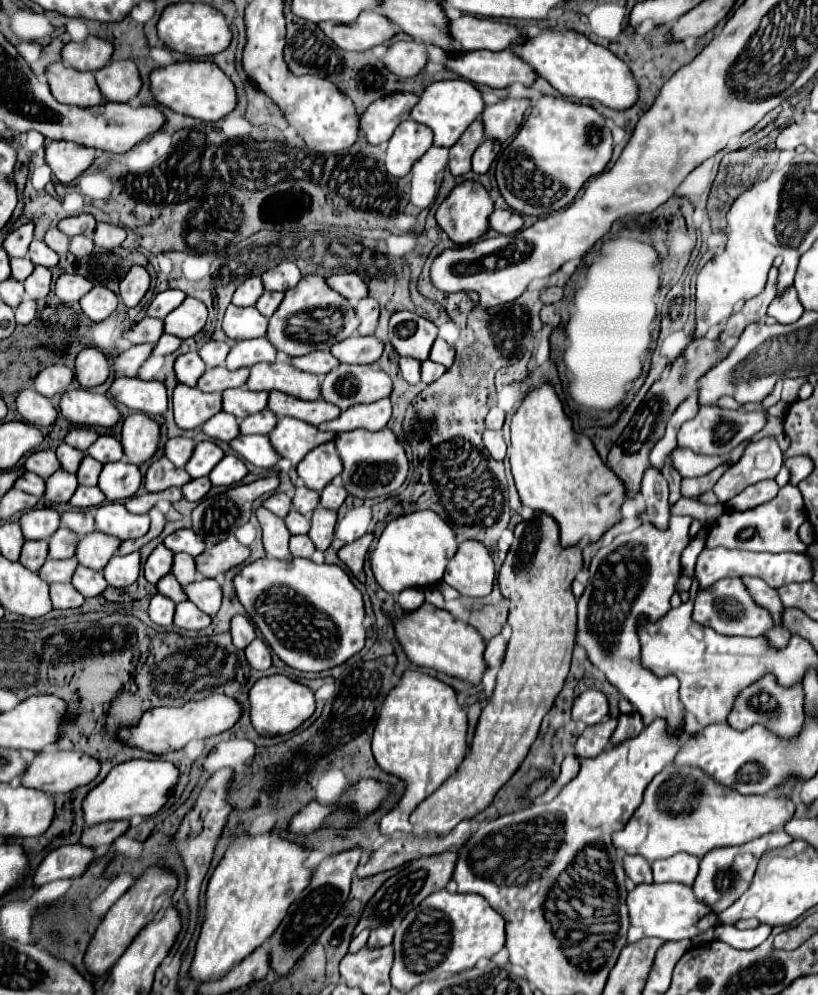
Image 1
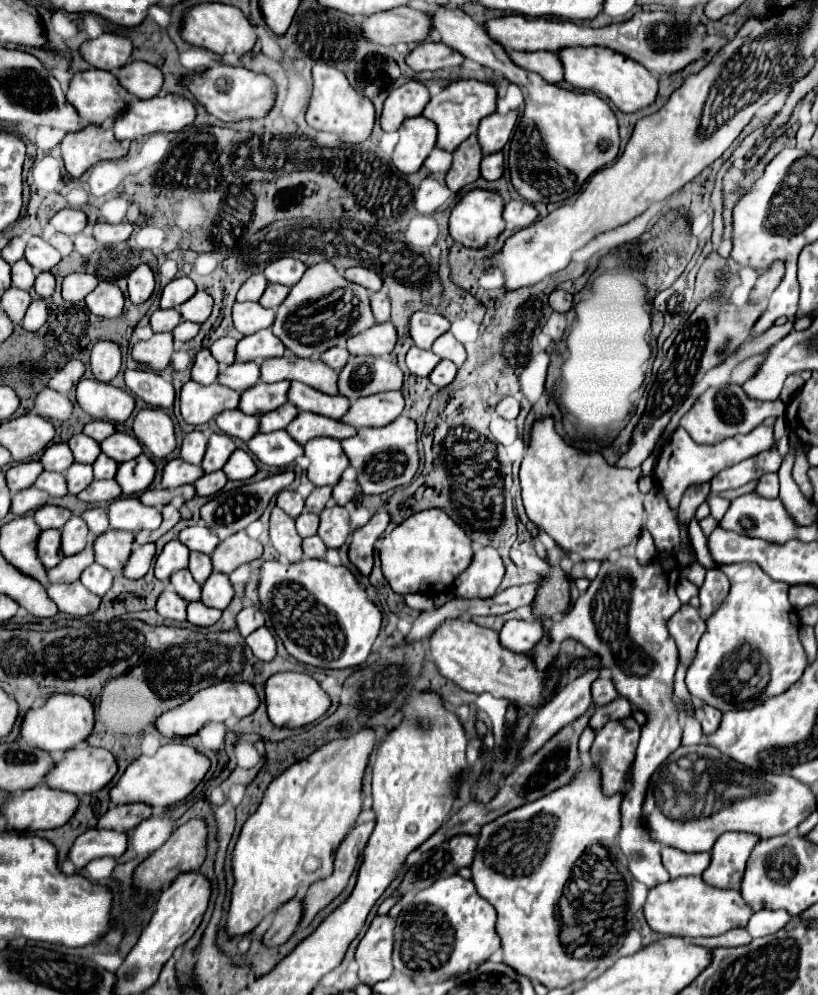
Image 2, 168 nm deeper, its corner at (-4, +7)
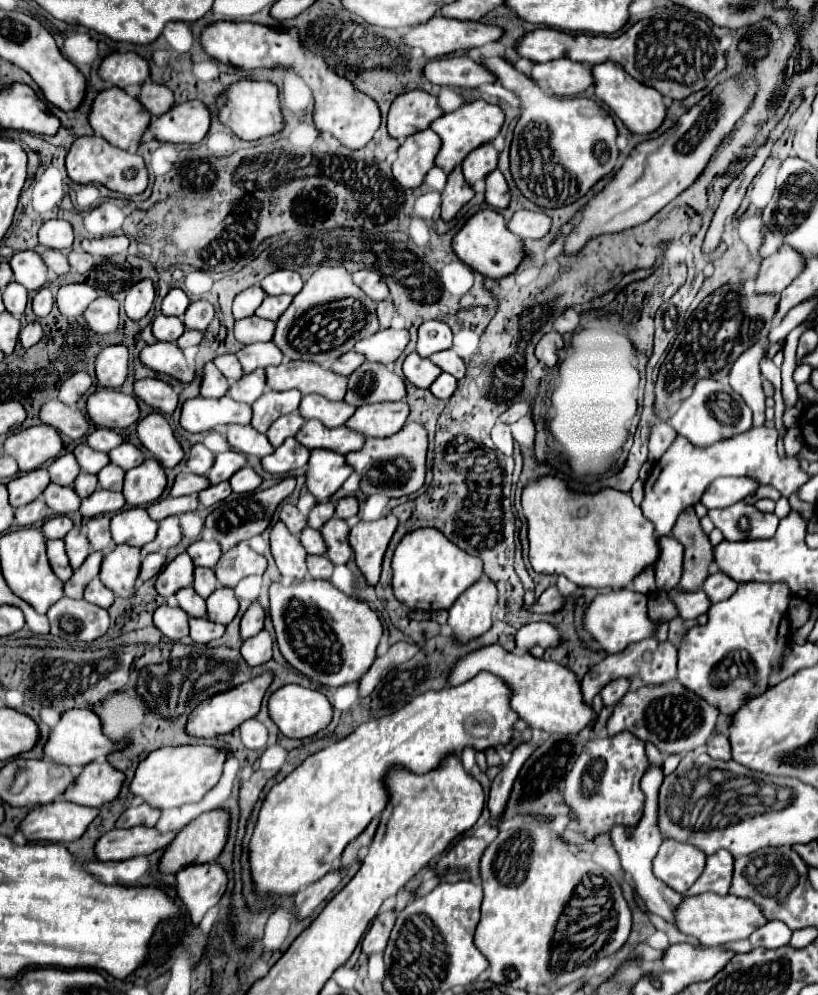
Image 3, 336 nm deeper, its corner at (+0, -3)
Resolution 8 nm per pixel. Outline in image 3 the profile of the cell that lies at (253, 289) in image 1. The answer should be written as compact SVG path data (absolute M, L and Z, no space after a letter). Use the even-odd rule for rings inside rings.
M256 284L256 286L250 286L246 288L244 292L240 292L234 300L234 318L240 320L240 318L248 318L256 312L256 308L262 304L264 300L264 290Z

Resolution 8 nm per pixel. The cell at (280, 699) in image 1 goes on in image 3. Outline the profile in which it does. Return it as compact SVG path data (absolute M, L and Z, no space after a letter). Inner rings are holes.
M288 684L288 686L282 686L280 690L276 690L270 696L268 710L270 710L270 718L276 722L280 732L288 738L308 738L308 736L318 734L332 722L332 714L334 714L328 698L322 692L302 688L298 684Z

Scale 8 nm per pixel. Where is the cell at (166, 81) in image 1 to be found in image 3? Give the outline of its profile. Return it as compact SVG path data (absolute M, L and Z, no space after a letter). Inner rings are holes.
M240 80L226 88L224 94L218 98L220 108L220 122L230 126L236 136L242 140L260 140L264 136L278 134L284 128L284 116L278 104L278 88L272 82L256 82L256 80Z

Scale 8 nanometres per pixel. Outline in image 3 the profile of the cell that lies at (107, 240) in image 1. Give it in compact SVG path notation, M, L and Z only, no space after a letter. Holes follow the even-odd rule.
M120 234L120 236L110 236L110 238L98 238L98 240L84 240L82 248L88 254L98 254L98 256L112 256L112 254L122 254L128 250L130 240Z

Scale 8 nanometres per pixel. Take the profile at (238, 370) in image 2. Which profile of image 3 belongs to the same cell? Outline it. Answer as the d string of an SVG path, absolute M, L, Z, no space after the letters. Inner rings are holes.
M262 368L254 370L252 374L244 374L238 382L234 382L228 390L228 394L244 404L256 402L266 392L266 374Z

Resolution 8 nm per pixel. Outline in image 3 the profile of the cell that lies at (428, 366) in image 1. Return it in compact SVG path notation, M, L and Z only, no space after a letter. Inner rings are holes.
M442 372L442 374L436 378L436 382L430 386L430 390L432 390L432 394L434 394L436 398L448 400L448 398L454 394L456 386L458 386L458 380L456 380L452 374Z

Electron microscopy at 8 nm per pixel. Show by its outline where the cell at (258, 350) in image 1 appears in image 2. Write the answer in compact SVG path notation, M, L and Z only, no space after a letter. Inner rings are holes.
M260 330L256 334L244 336L236 346L236 360L250 362L250 360L266 360L284 354L284 344L272 334L272 330Z

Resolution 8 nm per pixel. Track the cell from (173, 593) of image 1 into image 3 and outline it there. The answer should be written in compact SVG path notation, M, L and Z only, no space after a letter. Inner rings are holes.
M182 588L176 592L176 600L178 600L178 606L188 614L188 616L194 616L194 618L200 618L206 614L206 602L204 598L200 598L192 588Z

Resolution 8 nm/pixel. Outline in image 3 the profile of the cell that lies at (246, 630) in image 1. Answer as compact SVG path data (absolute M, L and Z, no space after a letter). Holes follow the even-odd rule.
M252 602L250 608L244 612L242 616L242 622L240 622L240 634L242 634L242 640L246 638L252 638L256 636L262 628L264 628L264 608L258 604L258 602Z

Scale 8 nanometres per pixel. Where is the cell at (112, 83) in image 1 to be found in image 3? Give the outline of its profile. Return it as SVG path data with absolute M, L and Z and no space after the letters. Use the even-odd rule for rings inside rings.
M146 82L140 86L140 92L136 96L146 110L150 110L154 116L166 114L174 106L174 92L162 84Z

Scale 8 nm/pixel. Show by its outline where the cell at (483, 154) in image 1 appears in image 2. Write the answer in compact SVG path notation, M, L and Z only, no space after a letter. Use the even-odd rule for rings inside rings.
M492 152L492 156L484 156L482 164L480 164L480 170L482 170L482 176L486 180L500 178L502 172L504 172L504 156L502 156L502 152Z

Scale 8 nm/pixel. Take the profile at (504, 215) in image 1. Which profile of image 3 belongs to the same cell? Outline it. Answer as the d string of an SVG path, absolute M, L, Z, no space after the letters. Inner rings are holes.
M518 210L512 220L508 230L514 232L522 240L540 240L548 234L552 226L552 218L546 216L544 212L532 212L532 210Z

